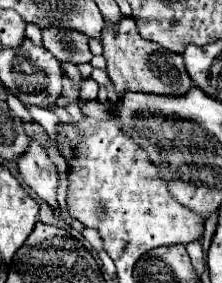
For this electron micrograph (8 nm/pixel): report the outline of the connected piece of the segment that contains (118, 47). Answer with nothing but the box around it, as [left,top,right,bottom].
[101,16,193,94]

